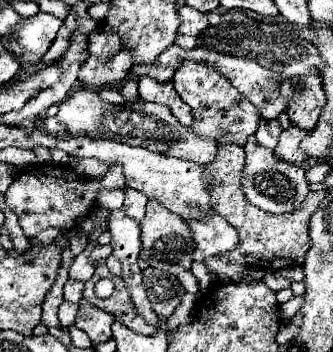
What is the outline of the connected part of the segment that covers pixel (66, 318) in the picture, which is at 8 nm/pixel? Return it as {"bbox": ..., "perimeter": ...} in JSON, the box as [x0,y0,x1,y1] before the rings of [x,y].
{"bbox":[58,302,78,326],"perimeter":[[[62,302],[62,304],[60,304],[60,310],[58,310],[60,324],[62,324],[62,326],[72,326],[72,324],[74,324],[74,318],[76,318],[76,312],[78,312],[78,304]]]}

